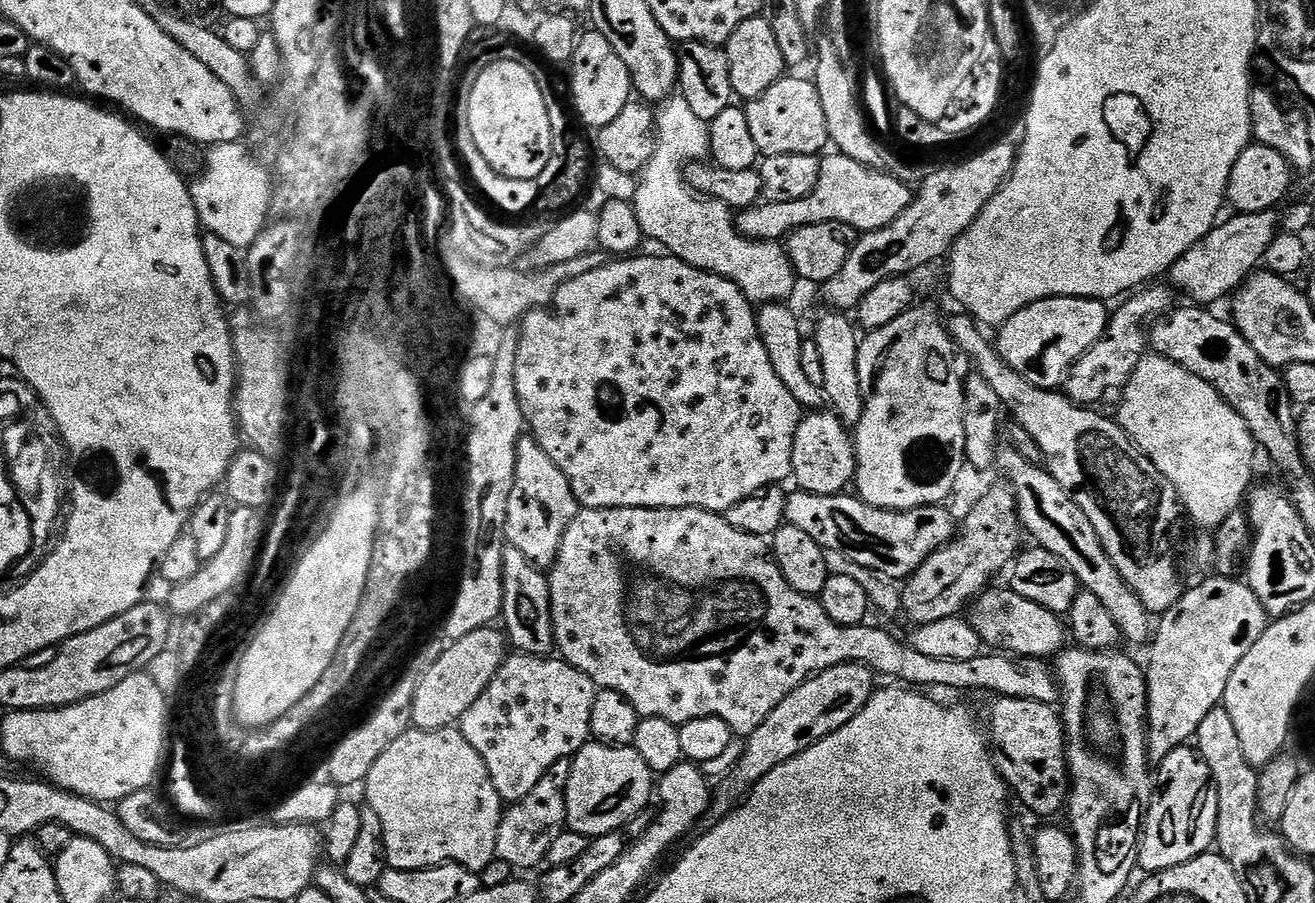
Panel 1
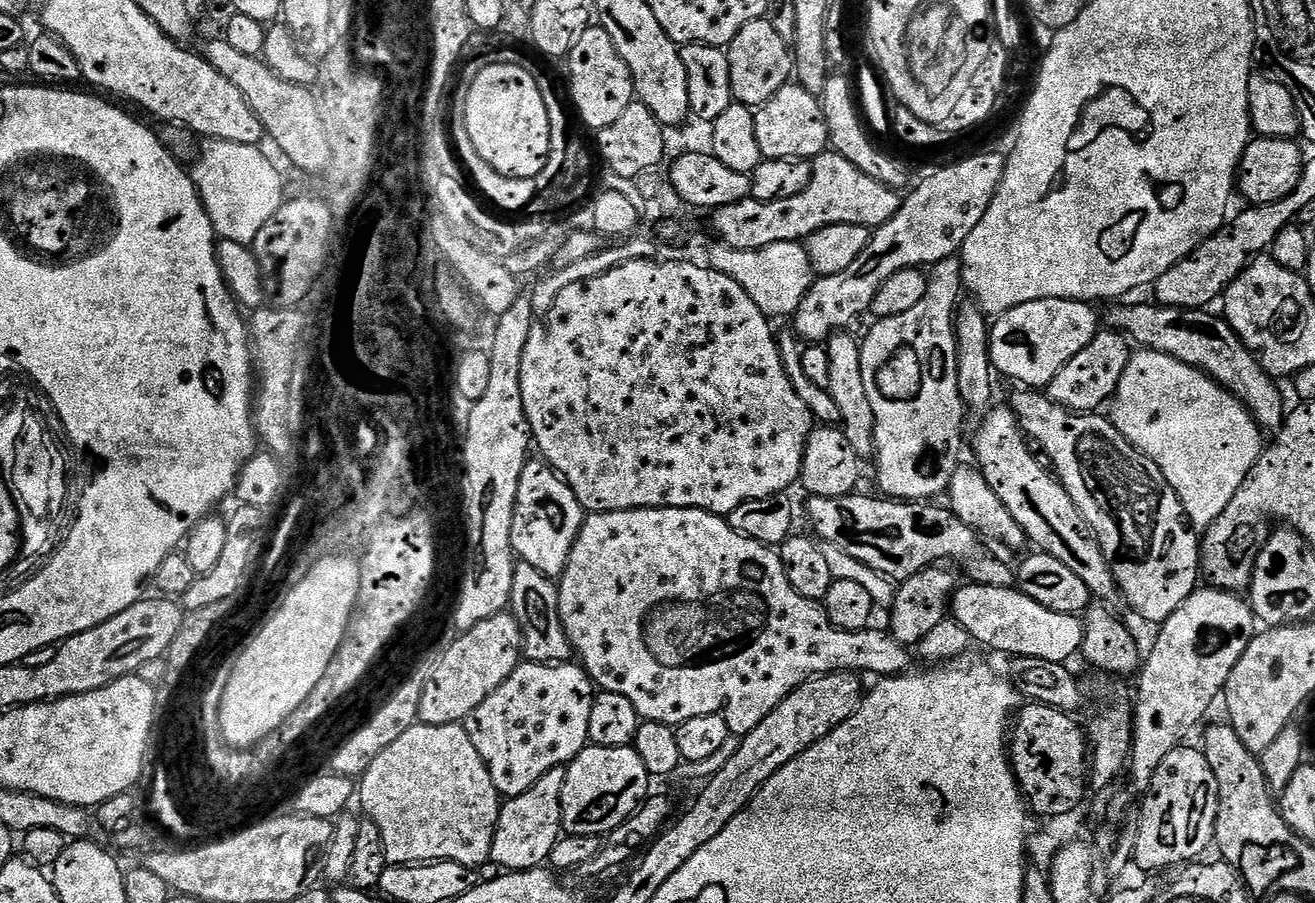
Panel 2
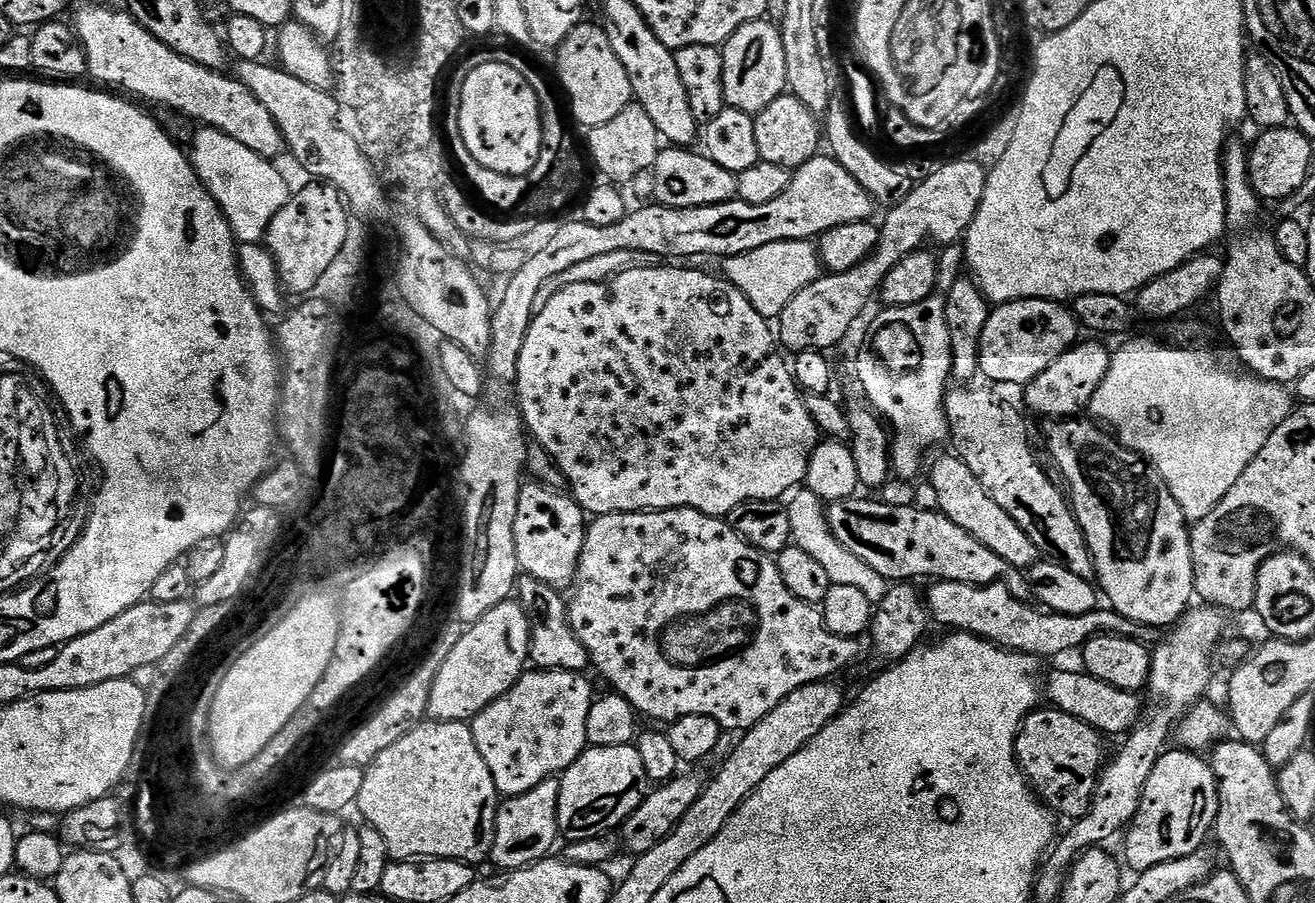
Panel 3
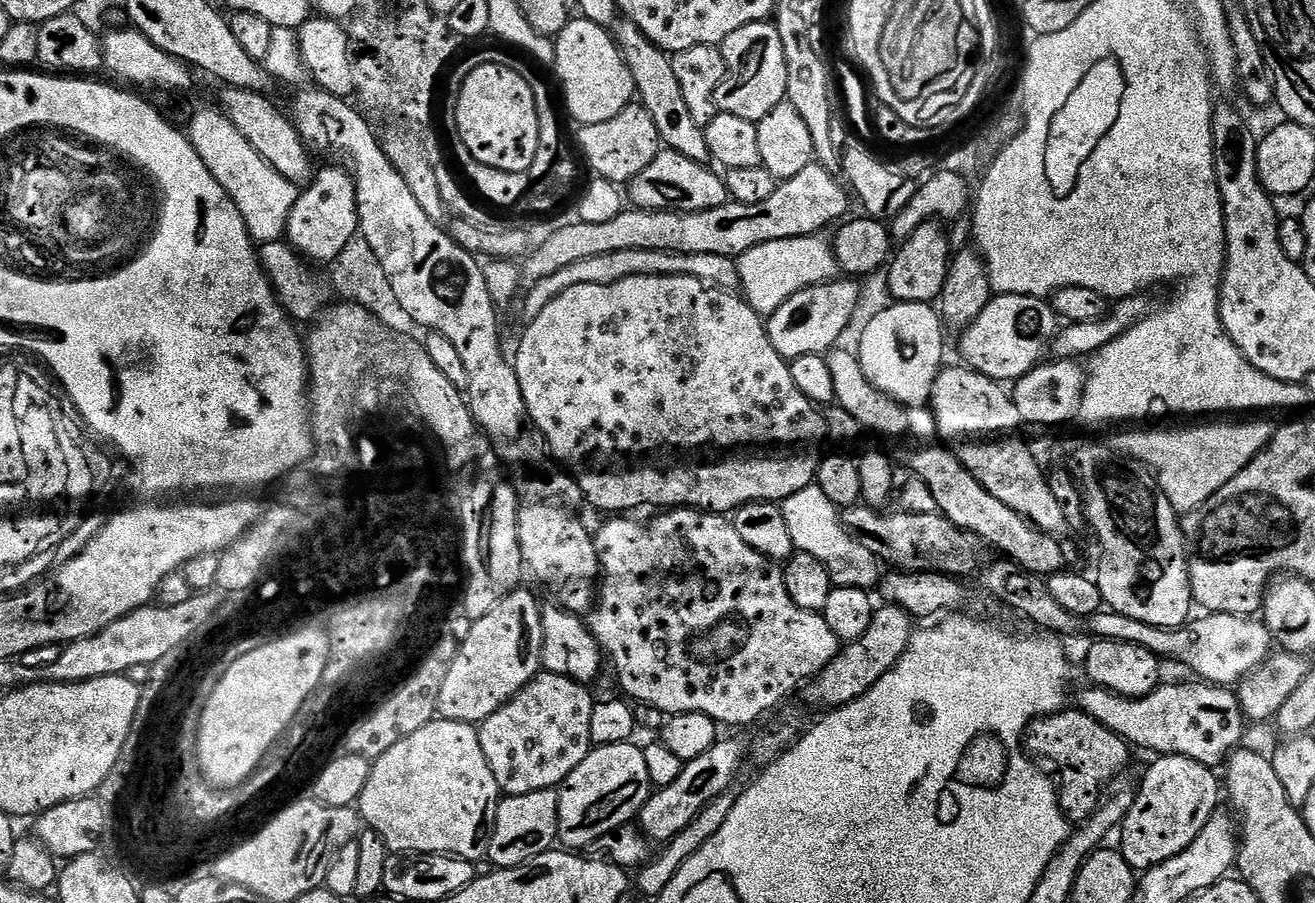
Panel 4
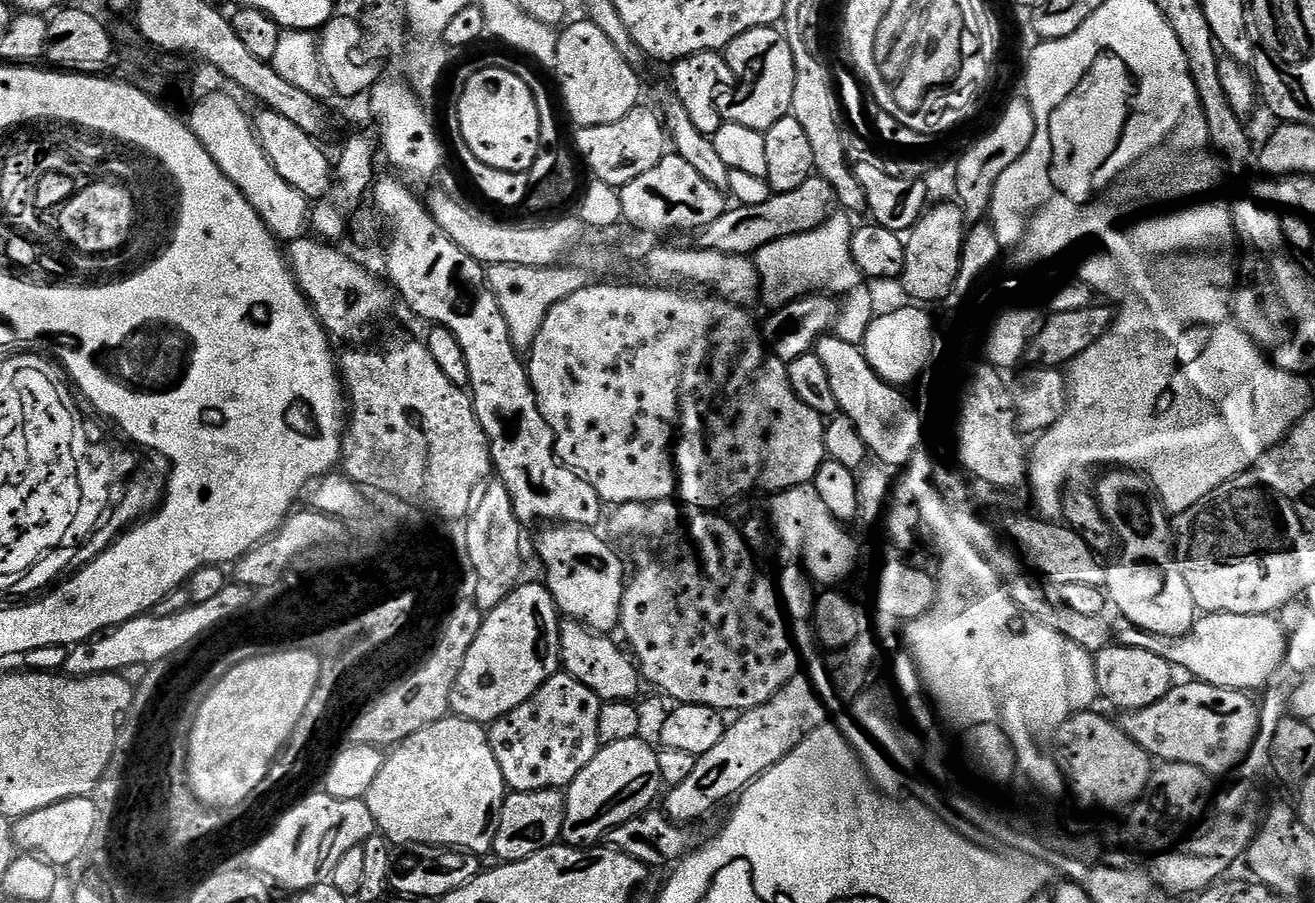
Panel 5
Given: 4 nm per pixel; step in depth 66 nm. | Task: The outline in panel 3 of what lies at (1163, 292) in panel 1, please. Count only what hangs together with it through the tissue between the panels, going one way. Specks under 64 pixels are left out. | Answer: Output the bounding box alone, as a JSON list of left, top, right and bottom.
[1023,343,1112,422]

